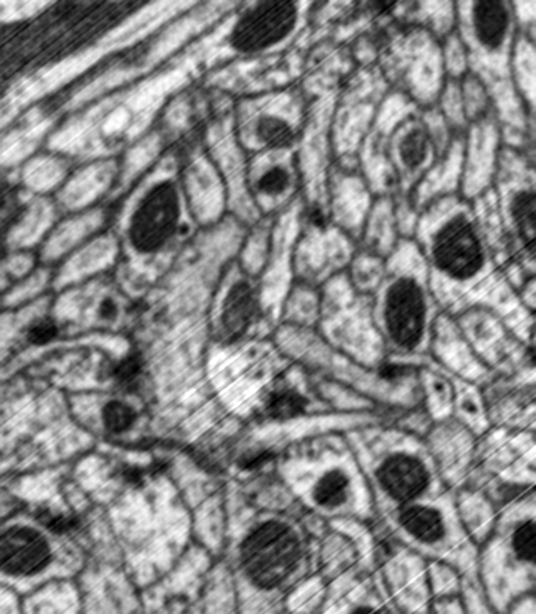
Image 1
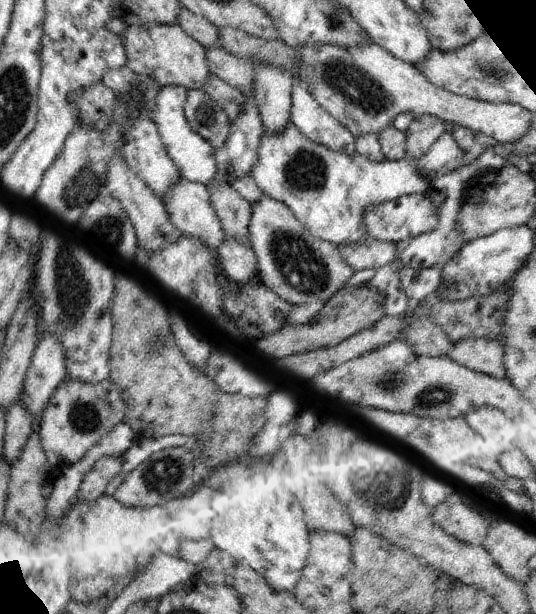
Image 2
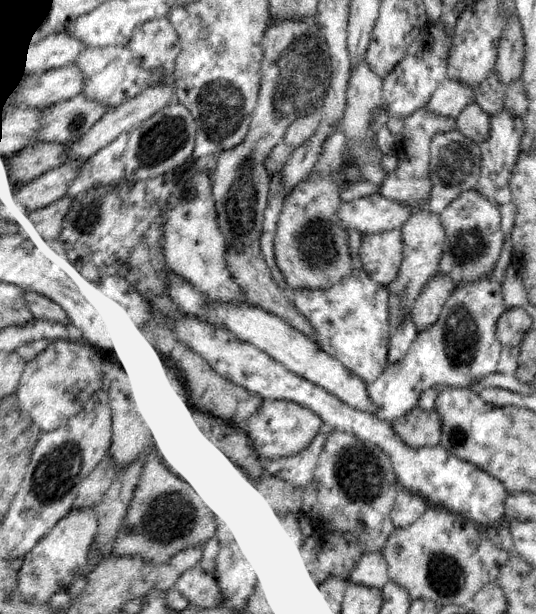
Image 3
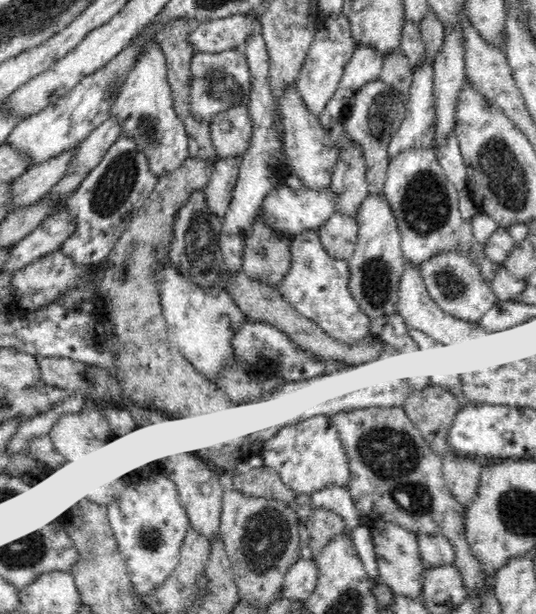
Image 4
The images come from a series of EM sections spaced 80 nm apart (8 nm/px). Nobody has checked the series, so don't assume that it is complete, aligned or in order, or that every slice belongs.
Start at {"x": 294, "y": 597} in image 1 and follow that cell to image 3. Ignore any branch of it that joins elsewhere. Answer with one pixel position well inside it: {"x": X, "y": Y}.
{"x": 203, "y": 592}

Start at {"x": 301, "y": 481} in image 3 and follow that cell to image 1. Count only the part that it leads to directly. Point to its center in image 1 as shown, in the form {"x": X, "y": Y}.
{"x": 366, "y": 549}

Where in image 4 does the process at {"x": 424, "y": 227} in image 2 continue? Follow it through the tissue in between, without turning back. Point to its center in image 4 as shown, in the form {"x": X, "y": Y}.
{"x": 456, "y": 282}

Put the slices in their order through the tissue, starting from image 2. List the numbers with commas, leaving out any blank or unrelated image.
2, 1, 4, 3

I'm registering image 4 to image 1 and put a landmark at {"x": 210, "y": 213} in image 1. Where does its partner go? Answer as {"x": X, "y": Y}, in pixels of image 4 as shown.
{"x": 173, "y": 167}

